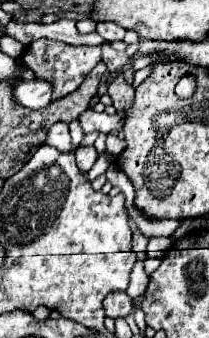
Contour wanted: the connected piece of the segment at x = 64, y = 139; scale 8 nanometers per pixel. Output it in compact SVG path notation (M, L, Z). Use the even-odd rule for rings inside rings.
M66 122L52 124L52 128L48 130L48 136L46 136L46 142L52 144L54 148L62 150L62 152L72 150L70 148L70 130L68 130L68 124Z

